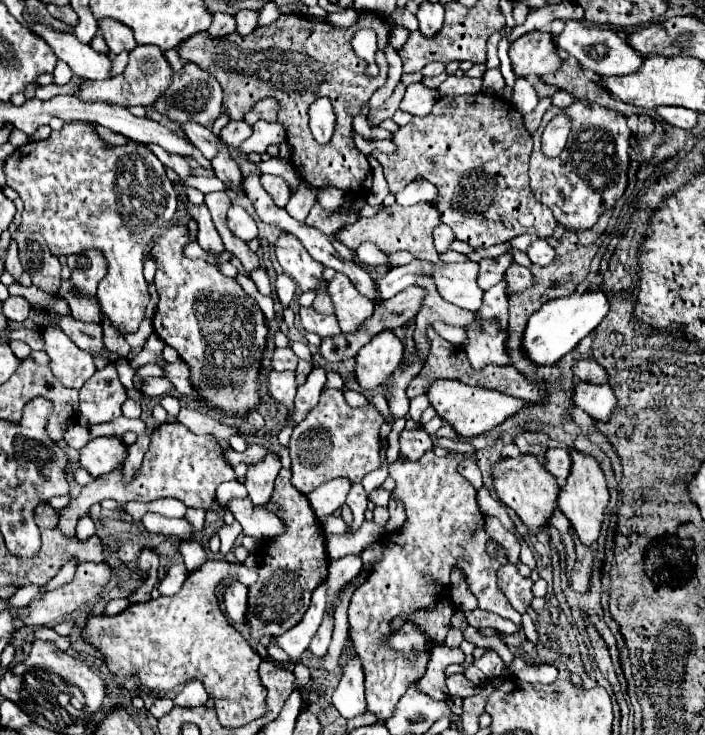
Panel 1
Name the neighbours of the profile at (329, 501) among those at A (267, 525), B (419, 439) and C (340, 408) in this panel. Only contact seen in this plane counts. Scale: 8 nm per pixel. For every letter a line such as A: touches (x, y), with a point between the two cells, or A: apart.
A: apart
B: apart
C: touches (331, 479)

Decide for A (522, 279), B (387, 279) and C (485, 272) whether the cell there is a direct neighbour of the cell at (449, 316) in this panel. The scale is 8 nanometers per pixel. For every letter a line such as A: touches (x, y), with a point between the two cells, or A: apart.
A: apart
B: touches (422, 274)
C: apart

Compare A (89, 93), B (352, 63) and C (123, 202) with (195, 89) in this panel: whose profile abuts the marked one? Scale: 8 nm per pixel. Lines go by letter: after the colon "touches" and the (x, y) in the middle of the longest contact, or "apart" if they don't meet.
A: touches (166, 90)
B: touches (213, 76)
C: apart

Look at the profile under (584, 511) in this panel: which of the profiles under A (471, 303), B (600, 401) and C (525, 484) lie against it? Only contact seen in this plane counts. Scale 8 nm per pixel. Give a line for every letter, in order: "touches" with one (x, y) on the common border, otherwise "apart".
A: apart
B: apart
C: touches (557, 496)

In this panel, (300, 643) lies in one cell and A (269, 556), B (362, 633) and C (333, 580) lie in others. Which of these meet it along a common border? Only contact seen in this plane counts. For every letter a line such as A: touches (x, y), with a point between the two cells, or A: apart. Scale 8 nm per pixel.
A: touches (299, 621)
B: apart
C: touches (325, 597)

